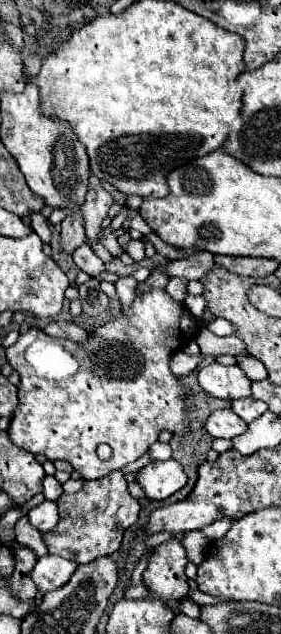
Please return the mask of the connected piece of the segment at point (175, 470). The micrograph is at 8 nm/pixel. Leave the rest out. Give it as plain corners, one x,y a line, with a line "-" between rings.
169,458
165,462
151,462
145,468
141,468
135,476
137,484
143,488
147,498
151,500
165,500
173,492
185,486
187,476
183,472
183,466

